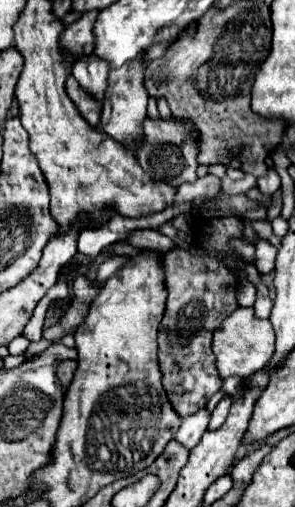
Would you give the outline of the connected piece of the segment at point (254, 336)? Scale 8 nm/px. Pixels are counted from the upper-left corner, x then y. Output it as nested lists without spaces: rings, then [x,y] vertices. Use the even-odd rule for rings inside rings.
[[[237,308],[229,318],[223,320],[223,326],[213,334],[213,352],[217,356],[217,370],[221,378],[241,376],[247,378],[261,370],[271,354],[275,352],[275,332],[269,320],[255,318],[253,308]]]

